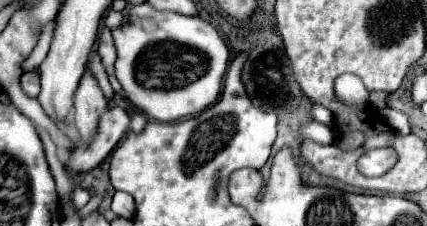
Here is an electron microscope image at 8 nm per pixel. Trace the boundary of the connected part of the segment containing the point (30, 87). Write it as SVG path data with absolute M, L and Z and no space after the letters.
M36 71L32 73L24 73L20 77L20 85L22 85L22 91L28 95L28 97L38 97L40 93L40 77Z

